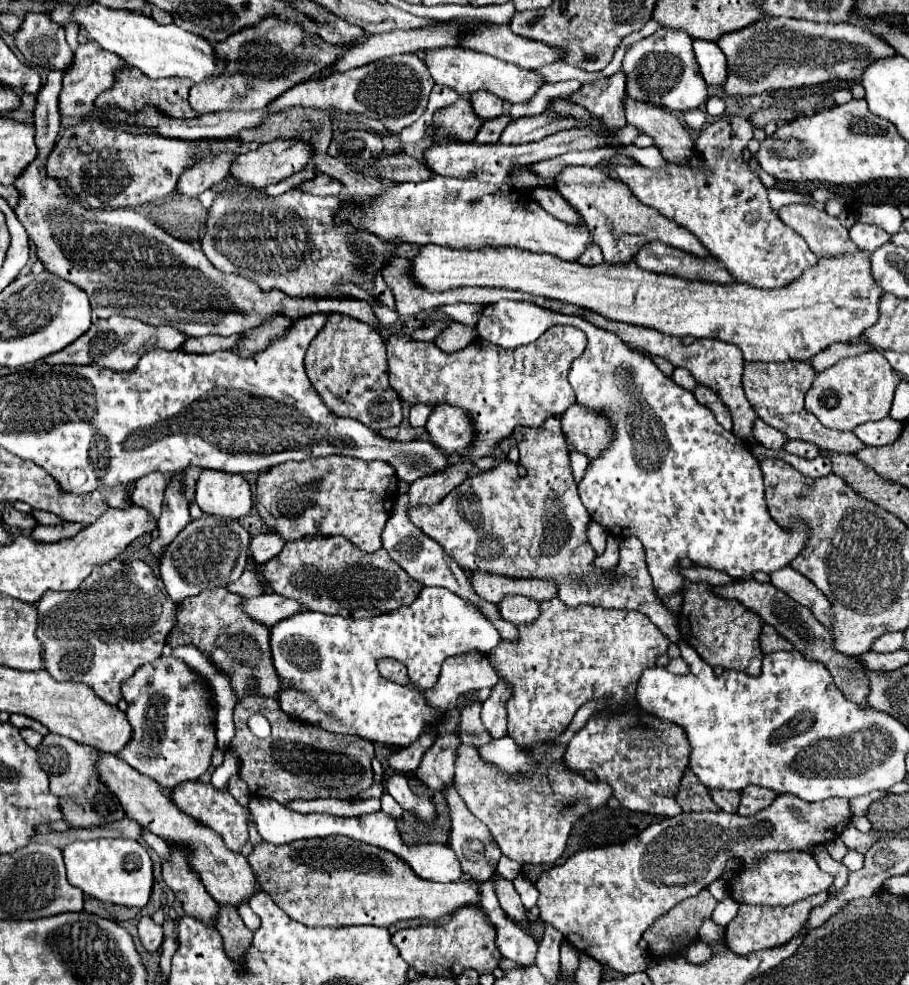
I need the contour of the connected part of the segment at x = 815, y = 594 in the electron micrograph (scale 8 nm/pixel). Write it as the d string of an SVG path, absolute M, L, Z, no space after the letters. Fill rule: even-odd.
M790 565L774 571L770 575L770 583L778 589L782 589L784 593L788 593L794 601L798 601L800 605L808 607L814 617L824 625L832 627L832 605L828 603L828 599L822 595L820 589L816 589L804 575L800 575L796 569L792 569Z

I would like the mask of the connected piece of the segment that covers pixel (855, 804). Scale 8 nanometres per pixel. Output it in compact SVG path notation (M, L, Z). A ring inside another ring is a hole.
M875 790L868 795L862 795L862 797L852 797L850 799L850 809L852 809L852 819L854 817L864 817L868 813L868 807L870 803L888 795L886 790Z

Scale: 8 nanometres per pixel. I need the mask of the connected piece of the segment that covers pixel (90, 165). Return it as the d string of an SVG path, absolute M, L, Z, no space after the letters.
M78 121L70 127L66 127L64 137L54 145L50 157L46 159L46 175L54 177L58 181L66 181L70 191L78 197L78 201L92 209L132 209L140 203L158 201L170 195L178 183L178 177L184 173L186 167L194 165L196 159L200 159L206 153L246 153L250 151L246 143L232 143L232 141L200 141L200 145L192 145L192 141L180 141L180 139L166 139L166 137L148 137L148 135L132 135L122 133L116 129L106 127L102 121Z

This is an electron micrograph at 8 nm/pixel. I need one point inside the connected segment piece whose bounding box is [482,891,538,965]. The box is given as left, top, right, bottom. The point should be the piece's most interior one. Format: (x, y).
(514, 943)

